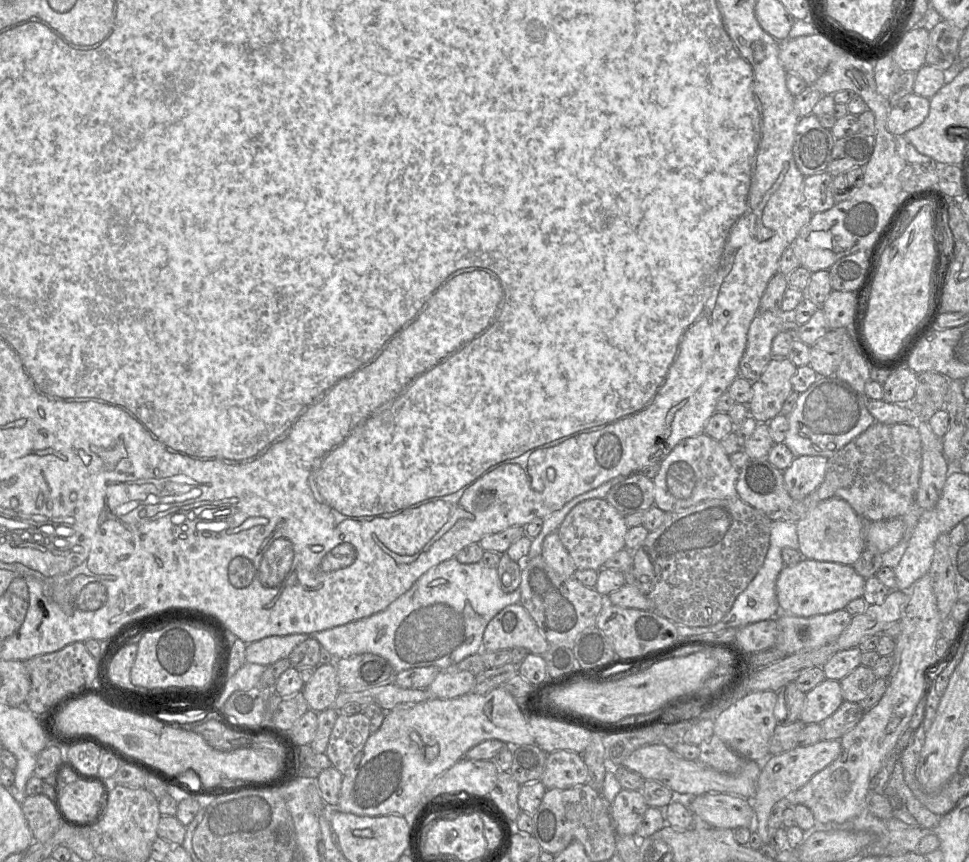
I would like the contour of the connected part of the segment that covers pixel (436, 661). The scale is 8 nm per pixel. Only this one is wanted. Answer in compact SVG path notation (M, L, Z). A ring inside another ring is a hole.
M455 558L444 561L422 575L405 593L384 610L371 616L323 630L313 635L321 647L334 658L372 653L386 659L394 674L402 670L434 666L440 670L455 666L464 658L482 650L484 630L490 620L503 608L520 602L520 590L505 593L499 584L497 568L483 563L464 564Z

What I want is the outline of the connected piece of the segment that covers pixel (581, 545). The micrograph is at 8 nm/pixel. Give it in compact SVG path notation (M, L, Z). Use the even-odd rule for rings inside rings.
M593 498L574 506L559 525L557 533L576 569L600 570L605 561L625 548L627 530L625 517L605 498Z

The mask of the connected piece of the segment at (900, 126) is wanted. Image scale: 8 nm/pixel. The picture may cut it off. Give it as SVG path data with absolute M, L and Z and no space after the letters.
M911 93L899 100L888 113L888 130L896 137L918 127L928 116L930 99Z

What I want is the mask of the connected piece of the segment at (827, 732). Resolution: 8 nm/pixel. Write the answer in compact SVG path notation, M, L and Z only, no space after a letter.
M844 701L841 706L822 723L822 740L840 740L854 728L865 712L859 703Z

